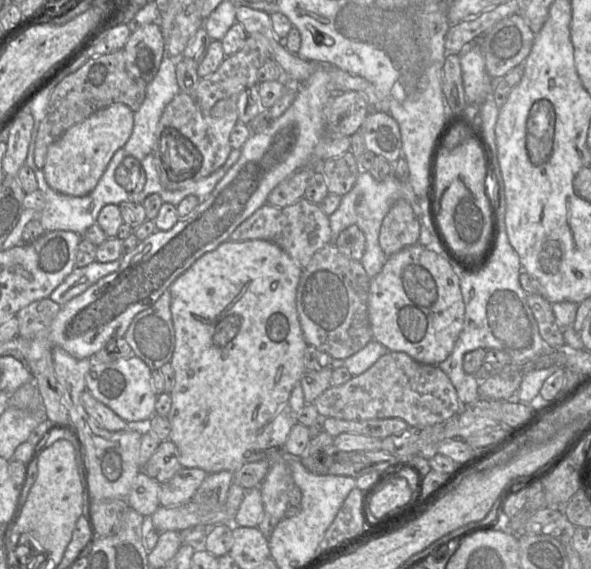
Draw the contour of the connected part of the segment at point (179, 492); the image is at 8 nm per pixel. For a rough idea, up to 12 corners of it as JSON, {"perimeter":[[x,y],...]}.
{"perimeter":[[181,468],[160,485],[160,506],[190,501],[207,473]]}

